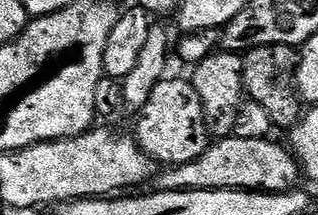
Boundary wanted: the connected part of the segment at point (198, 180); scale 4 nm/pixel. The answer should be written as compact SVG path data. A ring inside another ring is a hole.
M232 136L214 141L199 160L162 169L155 178L156 189L262 190L264 194L284 194L298 185L299 167L292 153L273 141L269 138L243 140Z

